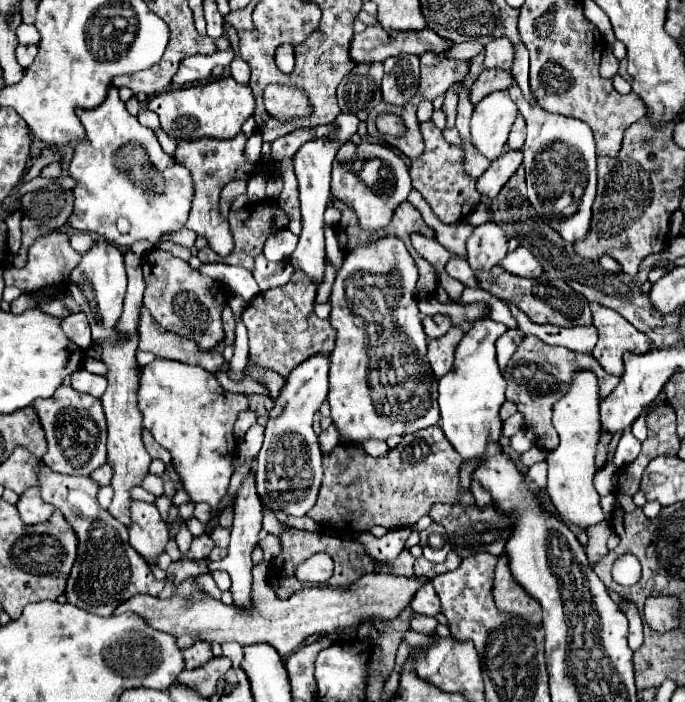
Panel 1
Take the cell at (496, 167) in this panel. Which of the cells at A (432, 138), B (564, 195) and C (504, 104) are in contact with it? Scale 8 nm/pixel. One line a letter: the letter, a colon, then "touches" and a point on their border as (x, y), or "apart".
A: touches (476, 188)
B: touches (523, 156)
C: touches (500, 156)

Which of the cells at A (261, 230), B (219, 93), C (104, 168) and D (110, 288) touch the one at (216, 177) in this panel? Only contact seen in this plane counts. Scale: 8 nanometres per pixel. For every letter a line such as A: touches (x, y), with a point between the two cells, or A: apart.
A: touches (232, 239)
B: touches (209, 137)
C: touches (192, 186)
D: apart

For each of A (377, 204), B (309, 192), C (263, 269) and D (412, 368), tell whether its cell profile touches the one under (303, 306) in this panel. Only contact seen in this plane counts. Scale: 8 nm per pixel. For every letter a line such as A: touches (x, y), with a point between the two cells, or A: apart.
A: apart
B: touches (306, 275)
C: touches (279, 285)
D: touches (335, 335)

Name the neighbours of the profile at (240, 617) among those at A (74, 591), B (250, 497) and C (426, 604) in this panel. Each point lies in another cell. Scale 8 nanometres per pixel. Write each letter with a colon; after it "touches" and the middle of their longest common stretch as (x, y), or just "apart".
A: touches (131, 597)
B: touches (251, 594)
C: touches (416, 591)

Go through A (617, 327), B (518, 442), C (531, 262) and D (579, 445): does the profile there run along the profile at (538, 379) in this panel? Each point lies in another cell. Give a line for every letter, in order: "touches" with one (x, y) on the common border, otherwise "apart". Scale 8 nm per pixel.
A: touches (602, 366)
B: touches (532, 433)
C: apart
D: touches (566, 393)

